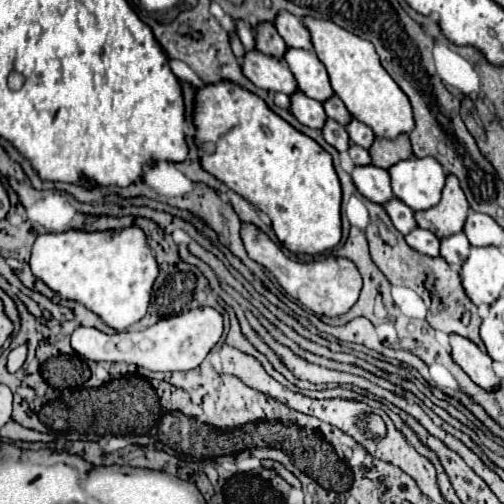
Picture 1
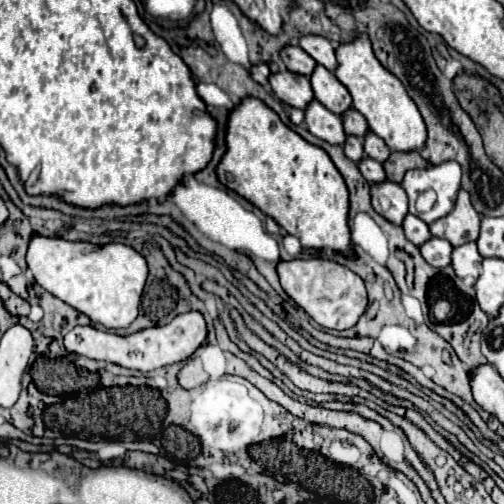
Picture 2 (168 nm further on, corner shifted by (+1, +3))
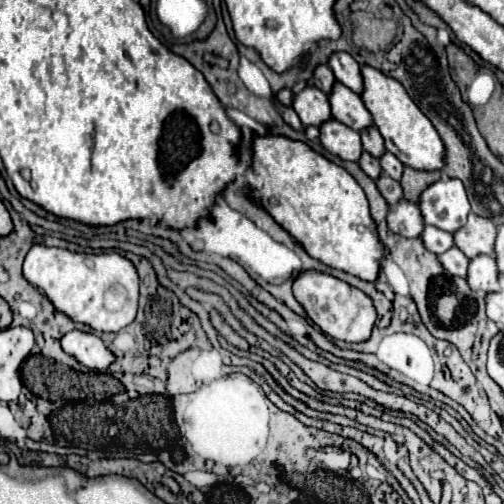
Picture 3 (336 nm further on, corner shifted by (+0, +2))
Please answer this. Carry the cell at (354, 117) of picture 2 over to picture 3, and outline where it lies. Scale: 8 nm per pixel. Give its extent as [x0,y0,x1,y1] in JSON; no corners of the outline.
[361,127,385,159]

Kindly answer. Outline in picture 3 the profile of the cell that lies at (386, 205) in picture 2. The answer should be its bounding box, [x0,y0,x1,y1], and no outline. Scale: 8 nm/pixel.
[387,199,425,237]

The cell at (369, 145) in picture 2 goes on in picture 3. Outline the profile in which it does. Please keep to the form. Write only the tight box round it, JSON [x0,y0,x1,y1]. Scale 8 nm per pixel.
[379,153,405,181]

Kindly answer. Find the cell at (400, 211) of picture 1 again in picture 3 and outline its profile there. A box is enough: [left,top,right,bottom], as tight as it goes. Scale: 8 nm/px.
[421,225,455,253]

